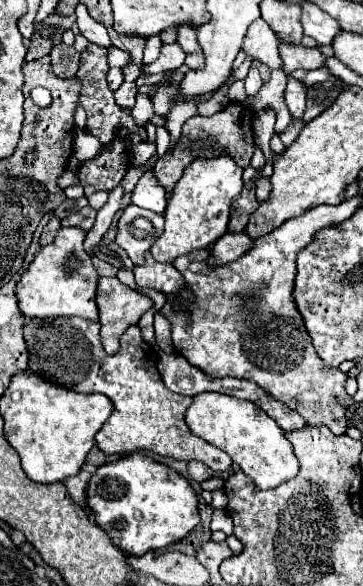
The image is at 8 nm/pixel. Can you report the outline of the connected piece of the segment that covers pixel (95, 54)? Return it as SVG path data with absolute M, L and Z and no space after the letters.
M89 43L89 47L81 53L81 67L77 71L77 77L81 79L81 107L85 109L87 113L87 131L91 135L95 135L103 145L111 143L111 139L115 137L115 129L121 129L121 127L129 127L129 131L133 133L139 133L143 139L147 139L147 133L143 127L137 127L133 117L131 117L131 111L127 109L121 109L119 105L115 105L115 99L113 99L113 91L107 87L107 49L105 47L99 47L95 43Z

